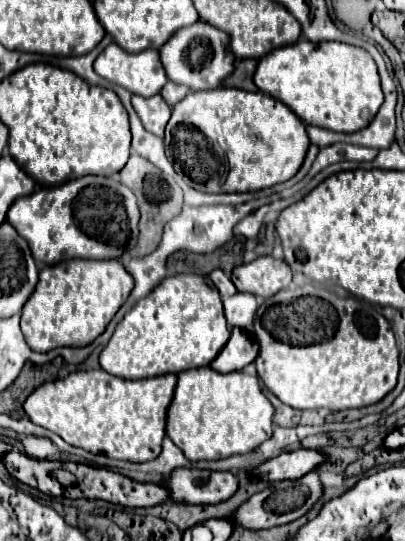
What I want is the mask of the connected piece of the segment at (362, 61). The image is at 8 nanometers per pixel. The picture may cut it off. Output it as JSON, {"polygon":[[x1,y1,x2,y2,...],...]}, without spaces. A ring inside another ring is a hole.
{"polygon":[[298,39,292,45,272,51,258,63,256,73,254,73,254,83,260,91,264,91,264,93,272,95,274,99,280,99,284,105,288,105,304,123,316,125,316,127,326,127,326,129,340,131,340,133,356,133,356,131,364,129,374,119,374,115,378,113,378,109,384,101,376,63,368,55,368,51,348,45,348,43,338,43,338,41,312,43,306,39]]}

